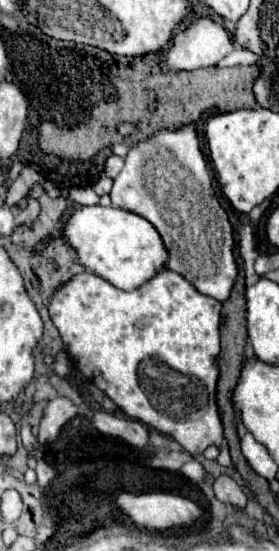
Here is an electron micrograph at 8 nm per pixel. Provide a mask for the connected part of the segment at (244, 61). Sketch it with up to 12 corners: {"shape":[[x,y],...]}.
{"shape":[[235,48],[219,66],[247,66],[259,62],[255,52]]}

